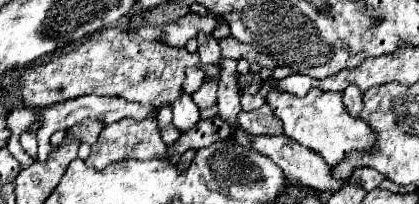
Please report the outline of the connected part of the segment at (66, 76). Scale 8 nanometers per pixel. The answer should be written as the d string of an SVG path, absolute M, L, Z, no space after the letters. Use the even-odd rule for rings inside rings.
M105 29L101 33L95 33L91 39L87 39L79 47L71 49L69 53L53 55L47 63L25 69L21 73L21 95L27 107L49 107L53 103L75 99L81 95L115 95L115 97L123 97L127 101L135 101L141 105L151 103L155 107L163 107L163 105L171 105L177 97L183 95L181 83L185 79L185 69L189 67L203 69L207 79L219 79L219 67L199 63L197 53L187 53L185 49L175 49L157 41L143 41L139 35L127 33L121 29Z

